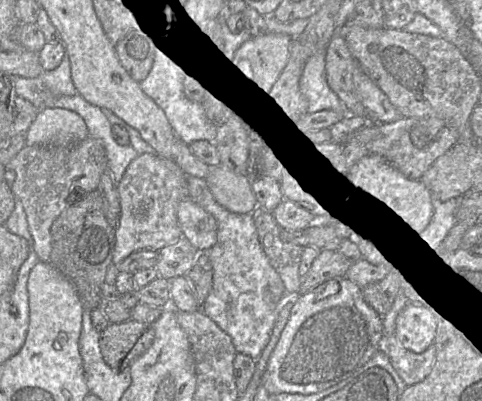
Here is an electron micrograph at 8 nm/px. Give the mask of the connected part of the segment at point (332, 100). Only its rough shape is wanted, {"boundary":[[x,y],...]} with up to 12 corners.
{"boundary":[[326,48],[309,58],[299,88],[307,111],[355,115],[327,83]]}

